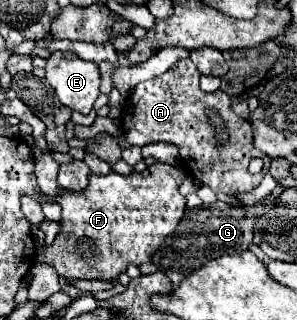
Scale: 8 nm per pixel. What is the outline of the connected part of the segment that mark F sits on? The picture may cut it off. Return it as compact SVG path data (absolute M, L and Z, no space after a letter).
M50 153L36 155L36 177L42 193L56 199L62 207L62 231L50 247L44 247L38 261L52 265L66 279L104 279L110 281L126 271L128 265L148 263L158 245L180 223L186 199L178 187L186 179L184 171L168 163L152 163L142 173L130 175L90 175L84 191L58 191L59 164Z

